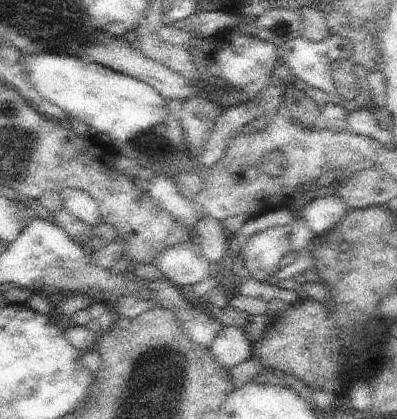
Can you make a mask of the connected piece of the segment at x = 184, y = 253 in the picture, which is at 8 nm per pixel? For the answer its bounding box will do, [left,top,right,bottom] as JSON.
[154,242,210,288]

